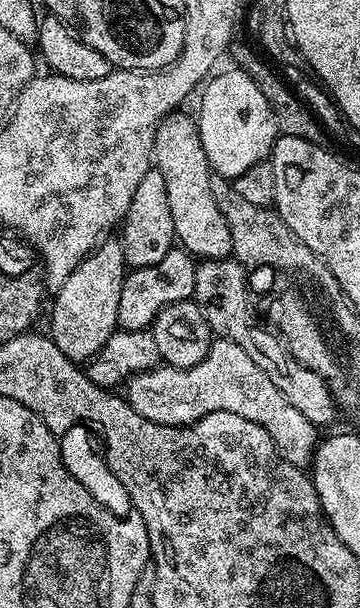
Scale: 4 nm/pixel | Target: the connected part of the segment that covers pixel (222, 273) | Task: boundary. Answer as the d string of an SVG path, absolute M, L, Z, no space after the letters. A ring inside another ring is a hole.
M226 256L201 260L194 275L194 291L194 300L203 309L204 318L217 338L238 343L238 347L242 347L242 351L246 351L246 355L250 355L250 359L254 359L254 363L270 375L274 387L278 387L278 391L282 391L282 395L286 395L286 399L290 399L294 407L298 407L298 411L302 411L302 415L306 415L317 427L324 427L335 419L338 406L322 375L304 368L271 328L263 329L256 322L256 313L248 302L248 278L235 259Z

